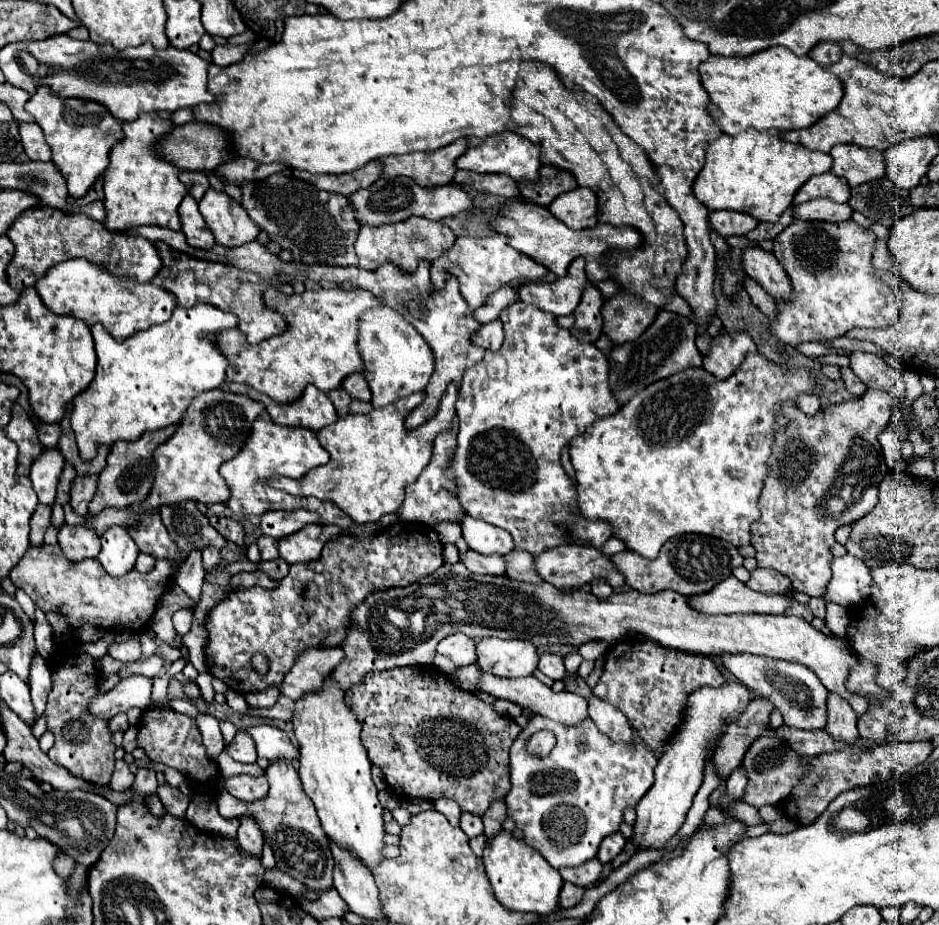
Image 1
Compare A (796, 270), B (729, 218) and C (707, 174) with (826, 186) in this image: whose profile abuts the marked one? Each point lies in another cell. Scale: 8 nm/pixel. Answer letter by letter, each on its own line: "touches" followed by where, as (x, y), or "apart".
A: apart
B: apart
C: touches (805, 182)

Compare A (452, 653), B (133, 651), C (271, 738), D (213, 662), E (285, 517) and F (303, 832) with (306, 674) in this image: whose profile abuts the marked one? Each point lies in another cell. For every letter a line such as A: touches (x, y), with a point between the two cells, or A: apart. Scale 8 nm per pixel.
A: apart
B: apart
C: apart
D: touches (301, 653)
E: apart
F: apart

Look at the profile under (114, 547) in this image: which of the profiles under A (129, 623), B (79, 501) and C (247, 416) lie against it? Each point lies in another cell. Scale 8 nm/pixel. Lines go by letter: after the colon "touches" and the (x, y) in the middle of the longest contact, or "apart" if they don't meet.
A: touches (111, 574)
B: apart
C: touches (113, 526)

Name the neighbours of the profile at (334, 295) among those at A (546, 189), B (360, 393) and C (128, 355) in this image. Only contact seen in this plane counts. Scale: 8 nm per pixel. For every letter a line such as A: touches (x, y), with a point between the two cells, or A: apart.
A: apart
B: touches (347, 375)
C: touches (219, 349)

